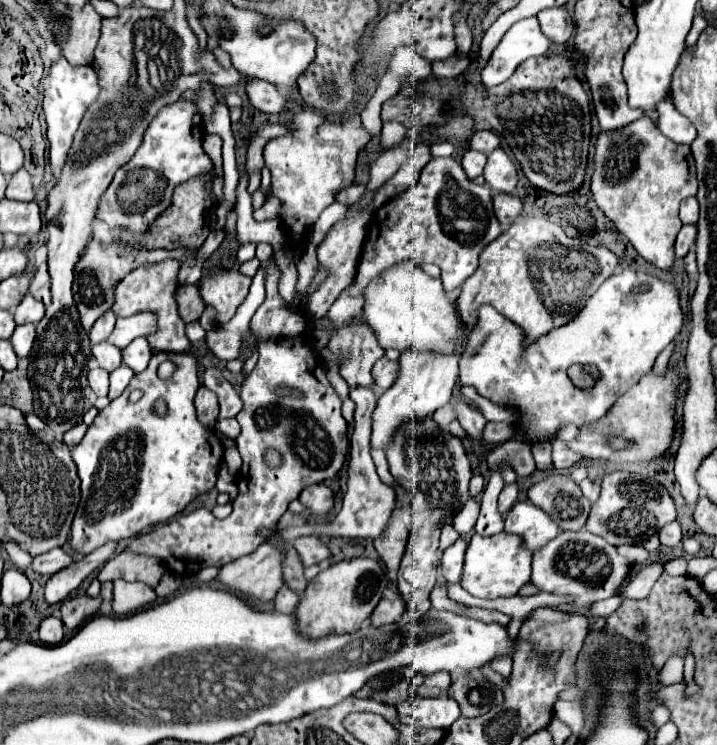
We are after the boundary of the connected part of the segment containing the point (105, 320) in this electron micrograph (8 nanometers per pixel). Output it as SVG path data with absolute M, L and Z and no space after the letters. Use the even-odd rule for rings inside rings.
M107 311L103 317L99 317L99 319L95 321L91 333L89 333L91 343L101 343L101 341L105 341L105 339L111 335L111 331L115 329L115 319L117 319L117 315L115 315L113 311Z

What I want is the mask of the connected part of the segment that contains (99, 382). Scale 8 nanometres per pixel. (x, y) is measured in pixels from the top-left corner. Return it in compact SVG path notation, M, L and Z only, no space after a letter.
M91 365L87 377L89 377L89 385L95 391L95 395L107 395L107 389L109 389L109 373L107 371L103 371L97 365Z

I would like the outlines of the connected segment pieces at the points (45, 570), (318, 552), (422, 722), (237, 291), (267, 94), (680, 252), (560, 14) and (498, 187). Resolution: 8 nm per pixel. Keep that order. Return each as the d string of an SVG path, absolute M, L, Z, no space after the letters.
M57 547L57 549L51 549L51 551L43 553L43 555L37 555L37 557L33 559L31 569L37 571L37 573L41 573L41 575L55 575L55 573L59 573L61 569L69 567L71 563L73 563L71 553L67 553L65 549Z
M299 537L299 539L295 539L293 547L301 555L301 561L303 561L305 567L319 565L321 561L329 559L329 555L331 555L329 547L317 537Z
M413 695L403 705L397 705L397 711L401 715L401 721L407 725L417 727L441 727L447 729L455 719L459 719L459 705L449 695L425 699L419 695Z
M223 267L205 269L205 275L199 279L199 295L205 305L217 311L215 325L221 327L229 323L237 311L237 307L245 301L249 293L251 279L239 271L231 271Z
M249 81L247 83L247 97L253 107L263 113L281 113L287 105L287 97L267 81Z
M683 225L679 235L677 235L677 241L675 241L675 255L683 259L687 255L687 251L695 245L695 237L697 237L697 227L695 225Z
M549 7L549 9L543 9L539 11L537 15L539 19L539 25L541 25L541 31L557 45L563 45L569 41L569 37L573 35L573 21L571 21L571 15L565 7Z
M501 147L489 155L483 177L495 193L513 193L517 187L517 169Z

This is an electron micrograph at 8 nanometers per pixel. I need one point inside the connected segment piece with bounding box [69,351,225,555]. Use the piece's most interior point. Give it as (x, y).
(137, 469)

